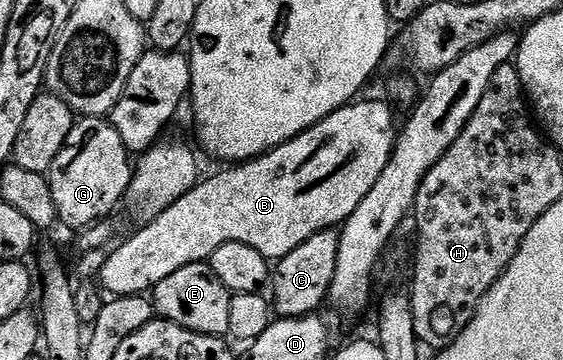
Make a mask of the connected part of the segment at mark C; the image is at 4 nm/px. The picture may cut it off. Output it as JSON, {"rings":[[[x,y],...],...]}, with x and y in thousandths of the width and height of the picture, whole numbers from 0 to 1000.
{"rings":[[[597,636],[565,642],[565,653],[551,653],[536,686],[522,686],[515,708],[488,728],[480,769],[480,833],[497,881],[552,881],[568,844],[583,836],[583,811],[593,786],[593,742],[600,742],[602,672]]]}

